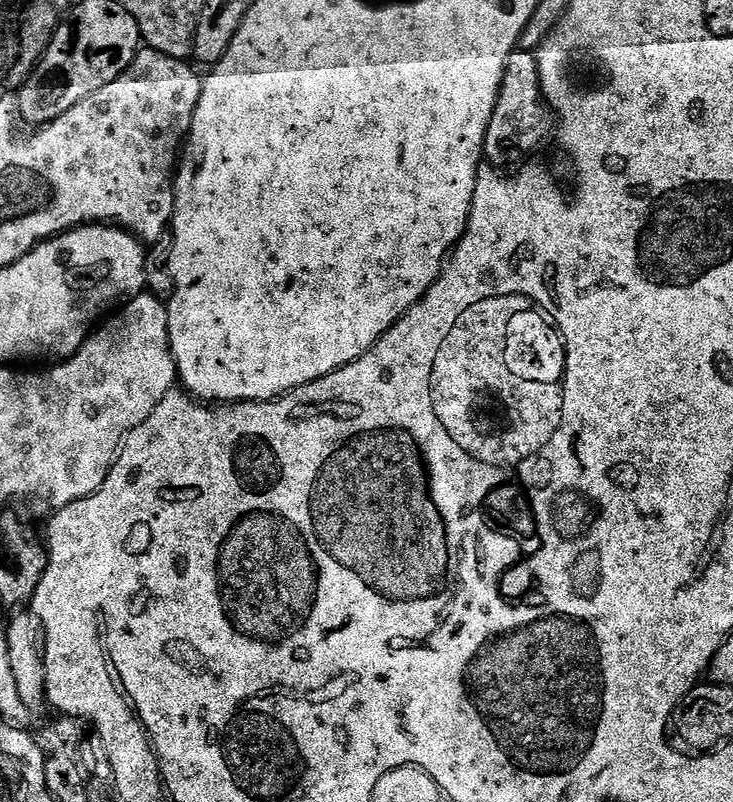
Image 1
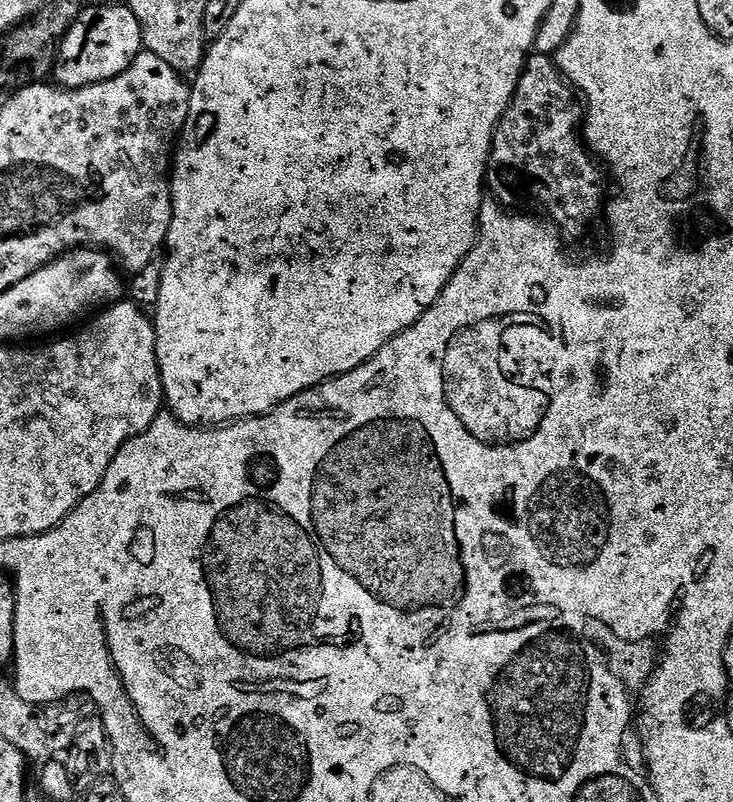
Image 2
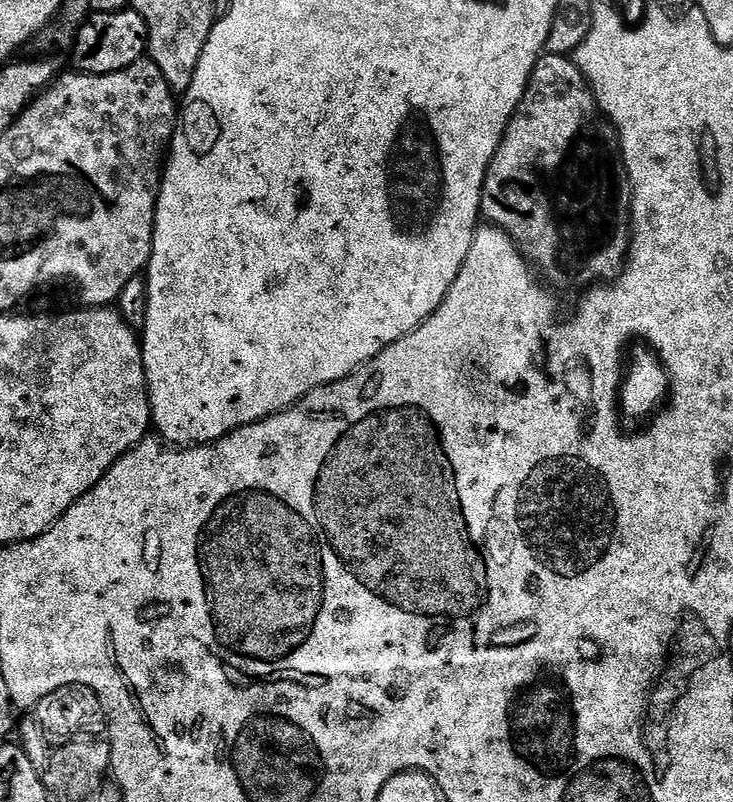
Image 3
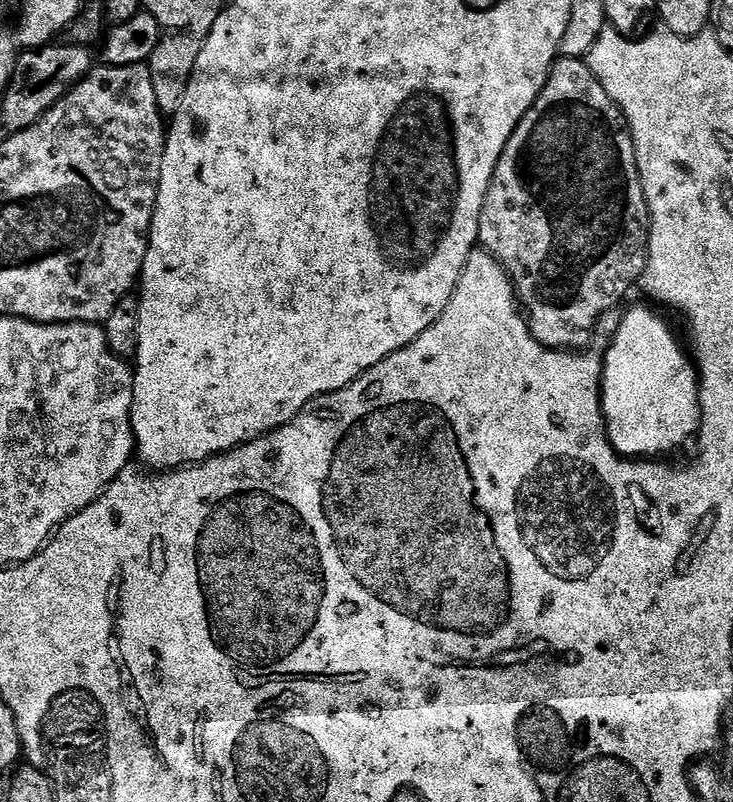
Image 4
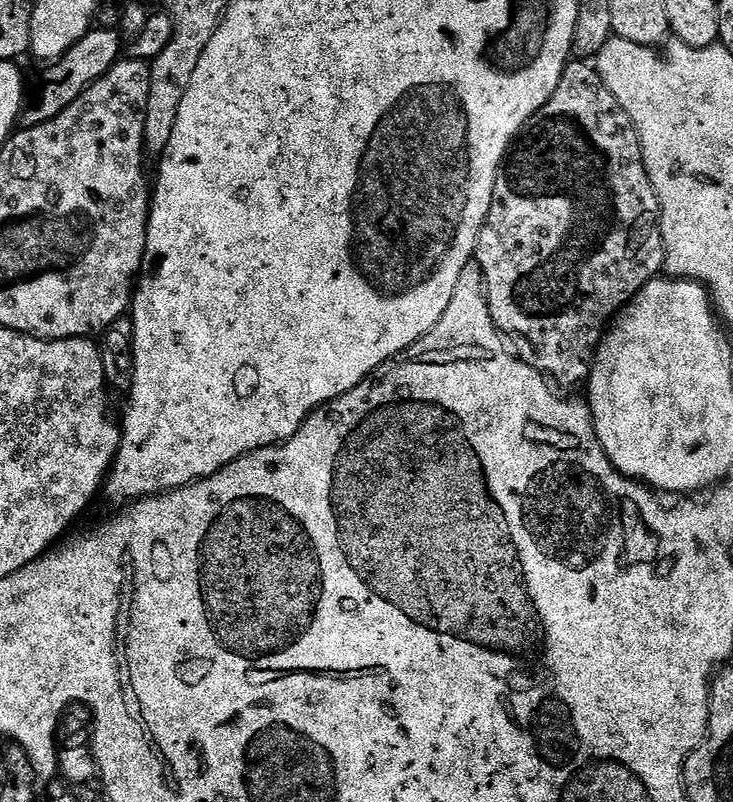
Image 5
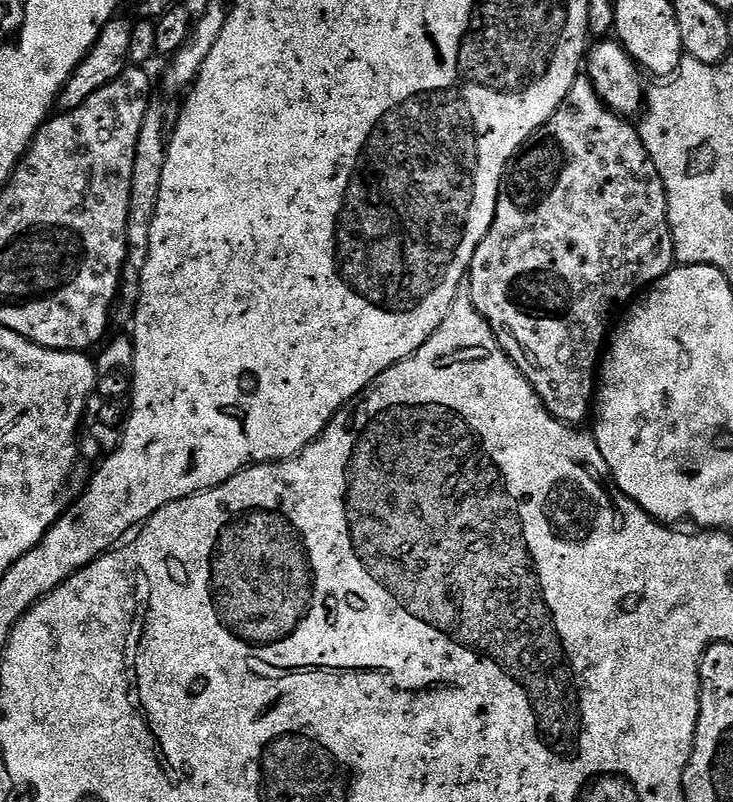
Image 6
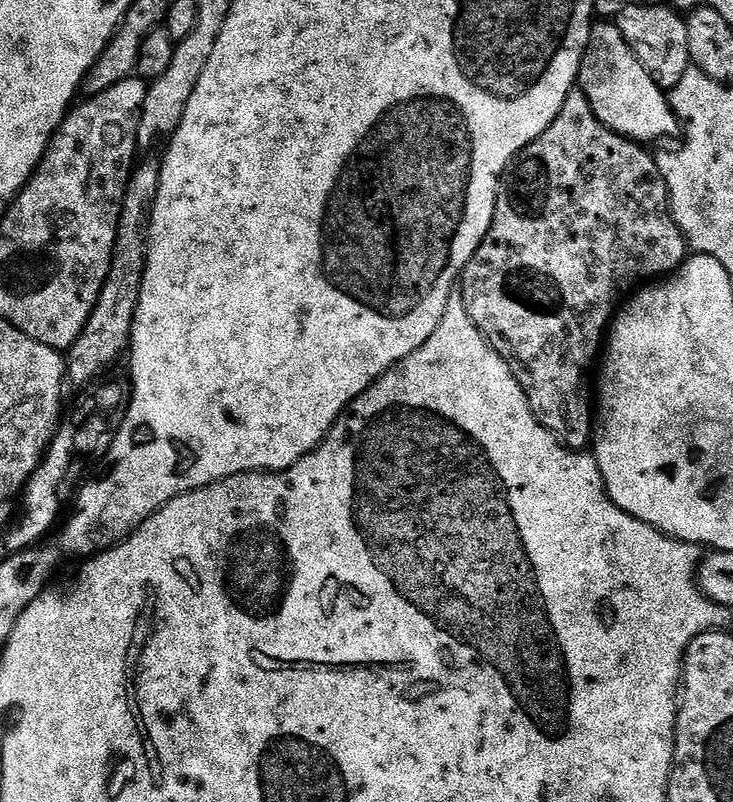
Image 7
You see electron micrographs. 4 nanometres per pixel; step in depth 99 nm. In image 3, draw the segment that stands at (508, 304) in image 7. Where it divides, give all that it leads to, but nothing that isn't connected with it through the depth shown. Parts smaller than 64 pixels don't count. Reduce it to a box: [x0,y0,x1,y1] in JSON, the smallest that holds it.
[480,54,632,290]

